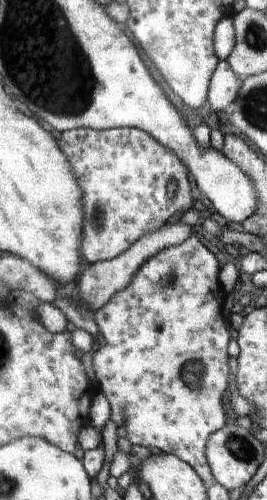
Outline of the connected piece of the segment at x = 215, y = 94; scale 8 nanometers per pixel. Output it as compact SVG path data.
M220 60L212 80L209 81L208 102L211 110L229 110L231 104L237 100L242 77L235 74L227 60Z

